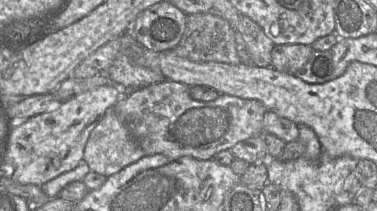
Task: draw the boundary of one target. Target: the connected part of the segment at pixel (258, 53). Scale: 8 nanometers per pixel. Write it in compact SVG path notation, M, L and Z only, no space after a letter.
M241 16L239 31L247 45L253 65L271 66L271 51L274 43L265 35L263 29L249 17Z

